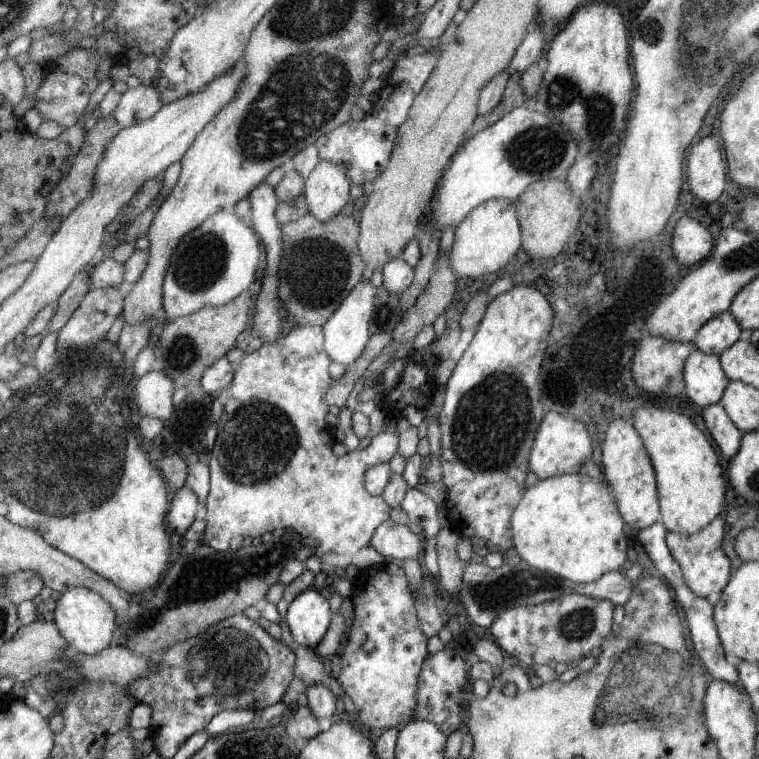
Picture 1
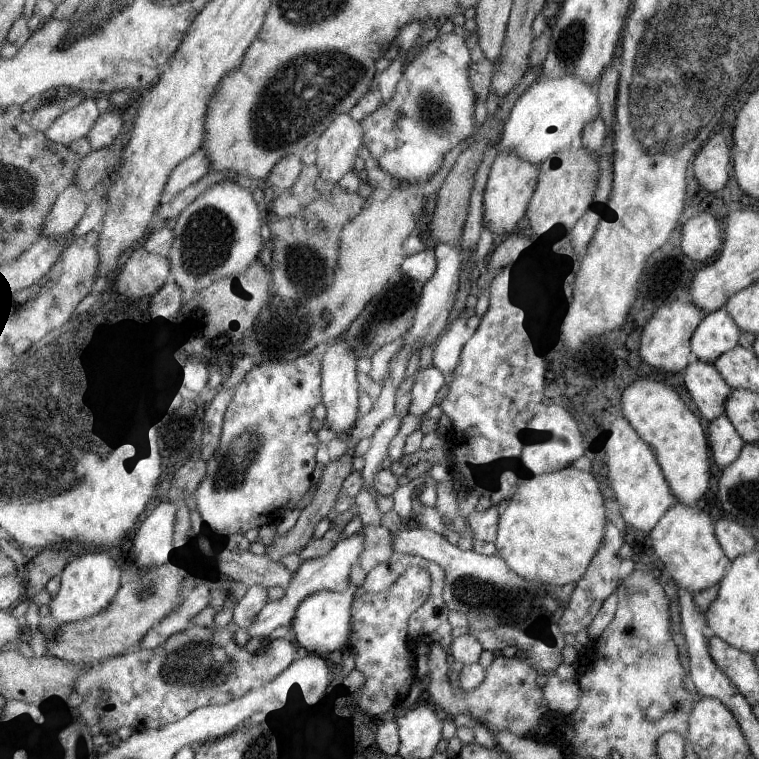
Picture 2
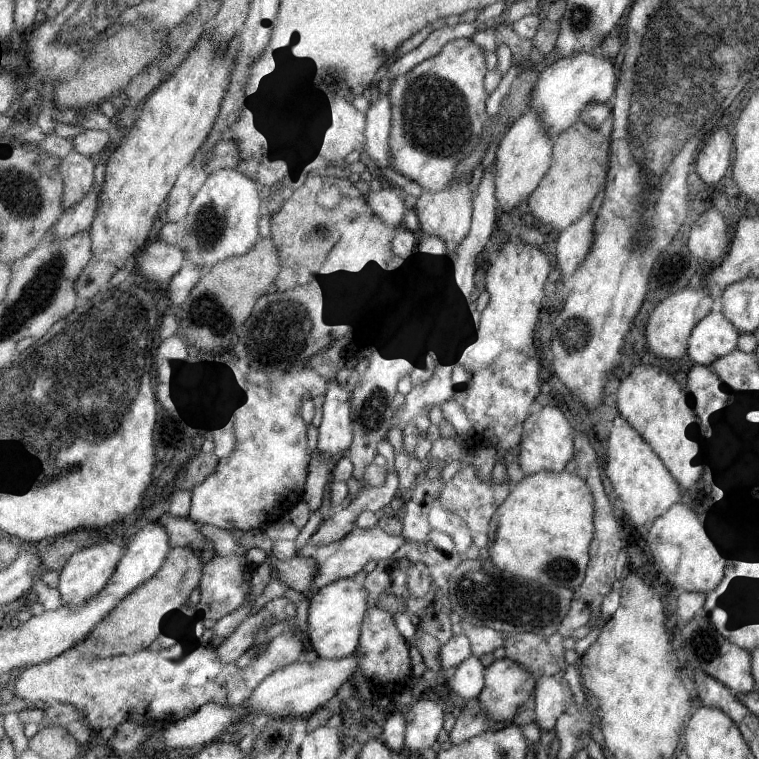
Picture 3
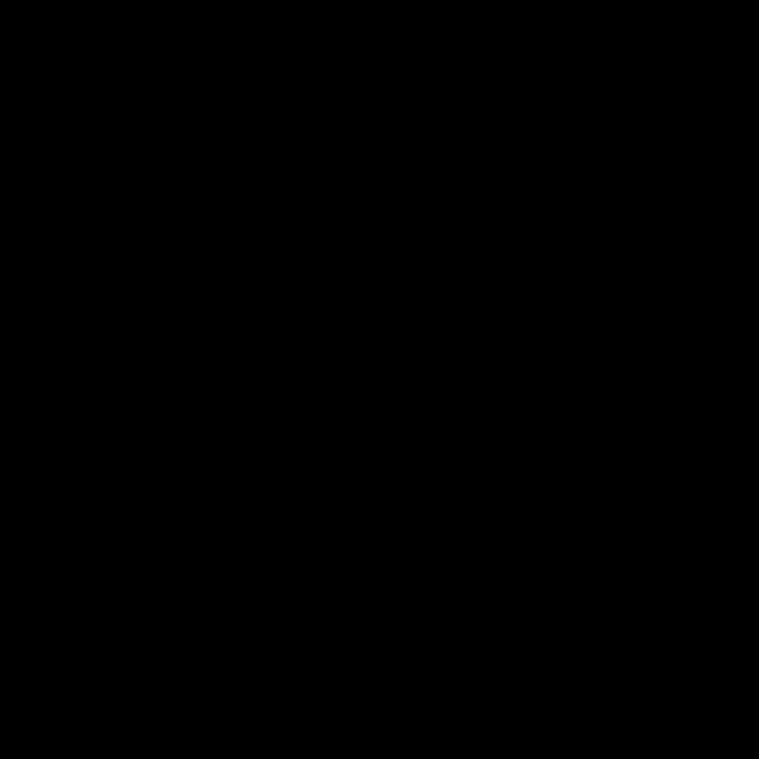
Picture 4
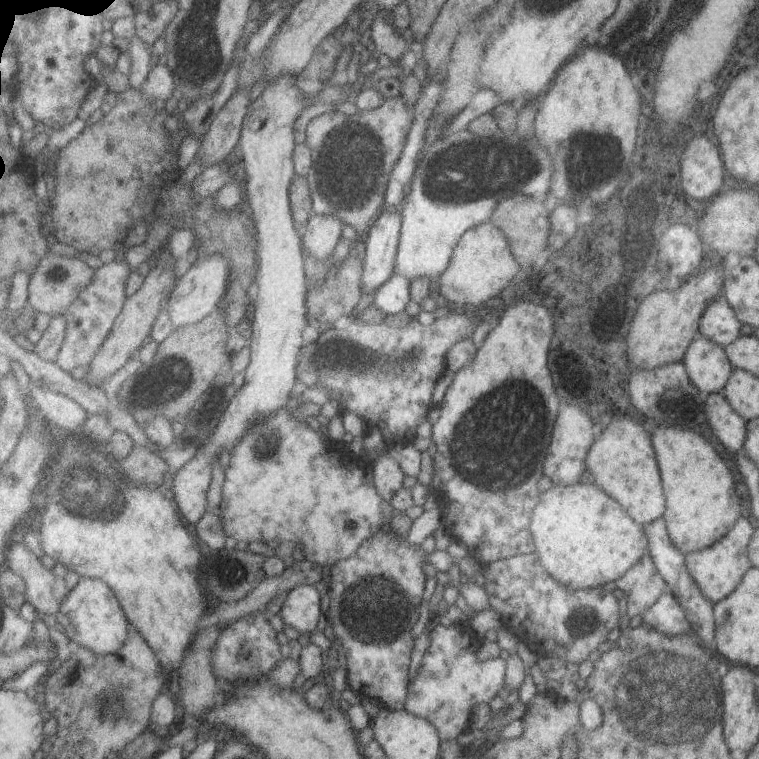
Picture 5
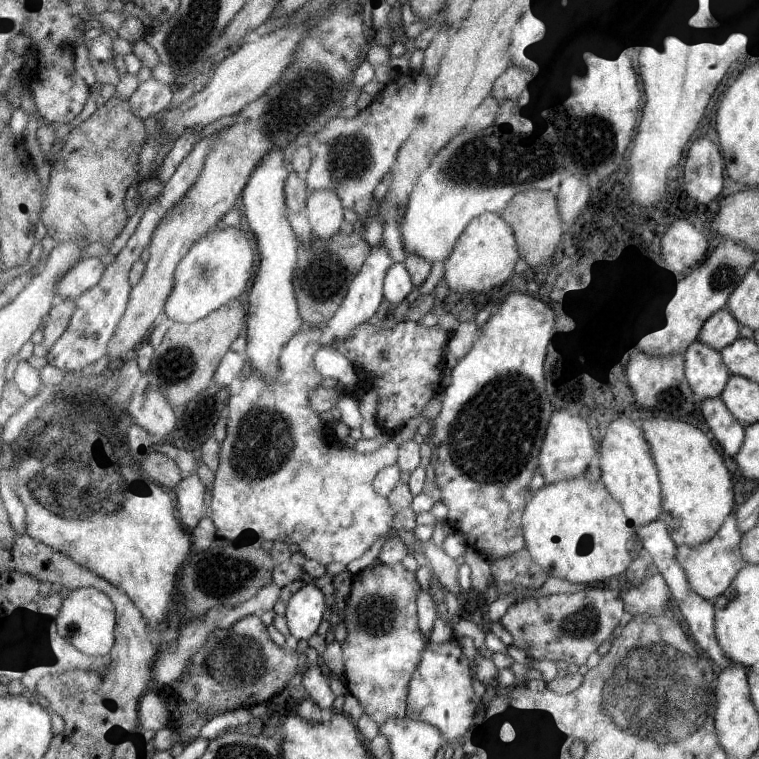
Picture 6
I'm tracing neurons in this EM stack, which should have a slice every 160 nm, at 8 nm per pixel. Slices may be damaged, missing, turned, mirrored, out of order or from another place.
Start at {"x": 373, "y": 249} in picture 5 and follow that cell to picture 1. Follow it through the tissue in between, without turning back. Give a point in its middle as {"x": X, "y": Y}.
{"x": 346, "y": 332}

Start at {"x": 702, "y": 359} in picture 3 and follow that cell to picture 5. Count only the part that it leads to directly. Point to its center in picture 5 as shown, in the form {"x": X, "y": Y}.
{"x": 719, "y": 322}

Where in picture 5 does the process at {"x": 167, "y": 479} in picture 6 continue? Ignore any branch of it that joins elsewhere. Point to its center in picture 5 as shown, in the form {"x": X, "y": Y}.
{"x": 144, "y": 467}

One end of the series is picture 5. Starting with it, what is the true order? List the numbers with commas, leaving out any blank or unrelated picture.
5, 6, 1, 2, 3

